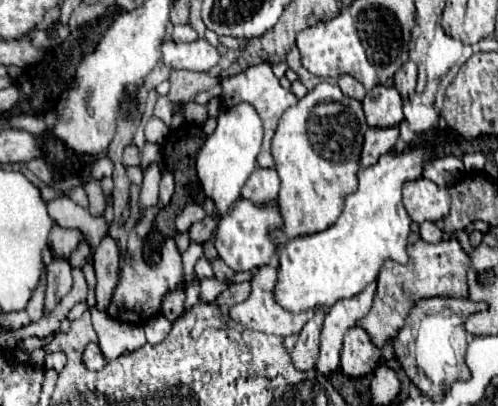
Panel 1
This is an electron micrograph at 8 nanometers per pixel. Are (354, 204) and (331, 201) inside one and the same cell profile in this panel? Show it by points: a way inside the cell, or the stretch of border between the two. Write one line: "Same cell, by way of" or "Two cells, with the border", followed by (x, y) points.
Two cells, with the border (279, 248), (283, 247), (289, 240), (297, 238), (297, 236), (322, 232), (335, 224), (343, 211), (345, 198), (357, 189), (357, 176), (361, 168)

